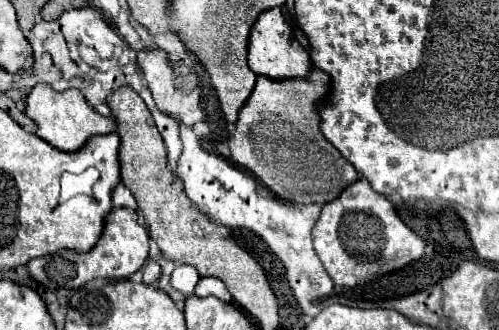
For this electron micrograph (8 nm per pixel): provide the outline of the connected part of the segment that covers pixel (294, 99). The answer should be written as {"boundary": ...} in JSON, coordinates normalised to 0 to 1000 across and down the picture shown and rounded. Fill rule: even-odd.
{"boundary":[[[635,206],[615,242],[563,242],[559,255],[551,242],[515,242],[459,418],[463,485],[503,515],[543,582],[575,612],[651,618],[671,606],[723,533],[639,394],[639,327],[659,273],[663,236]]]}

